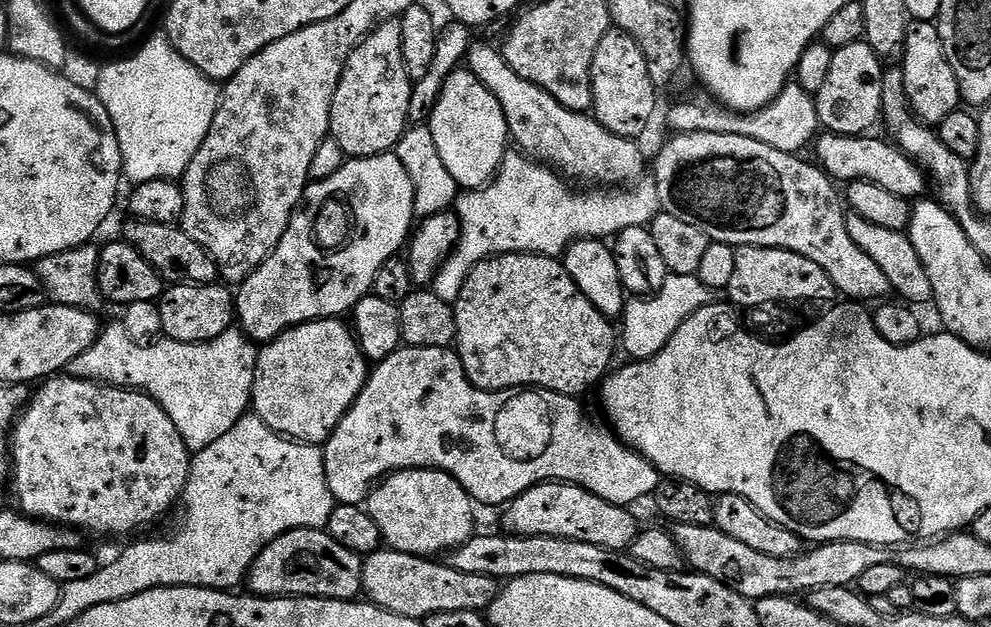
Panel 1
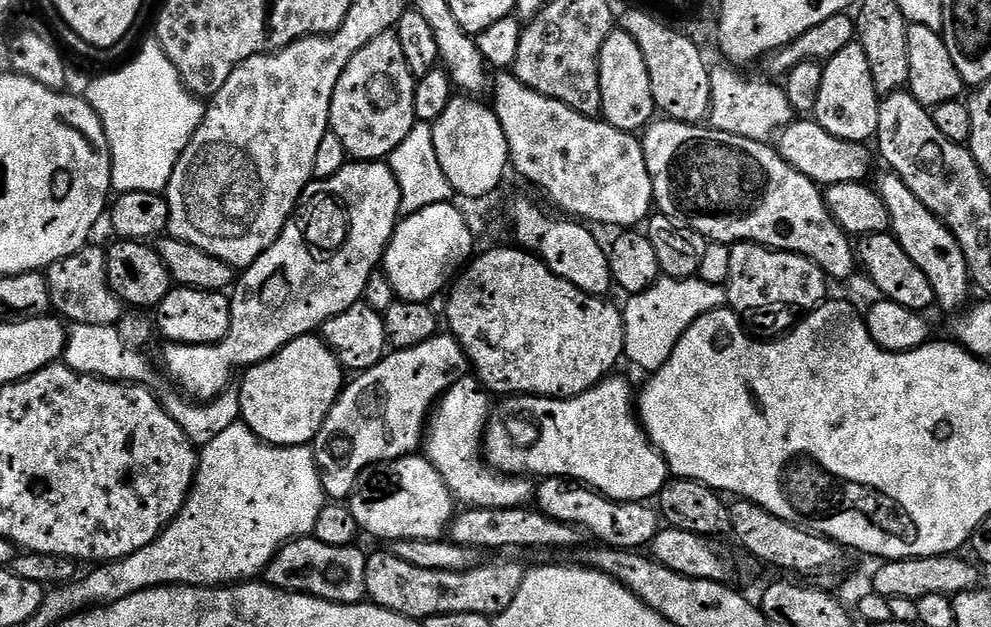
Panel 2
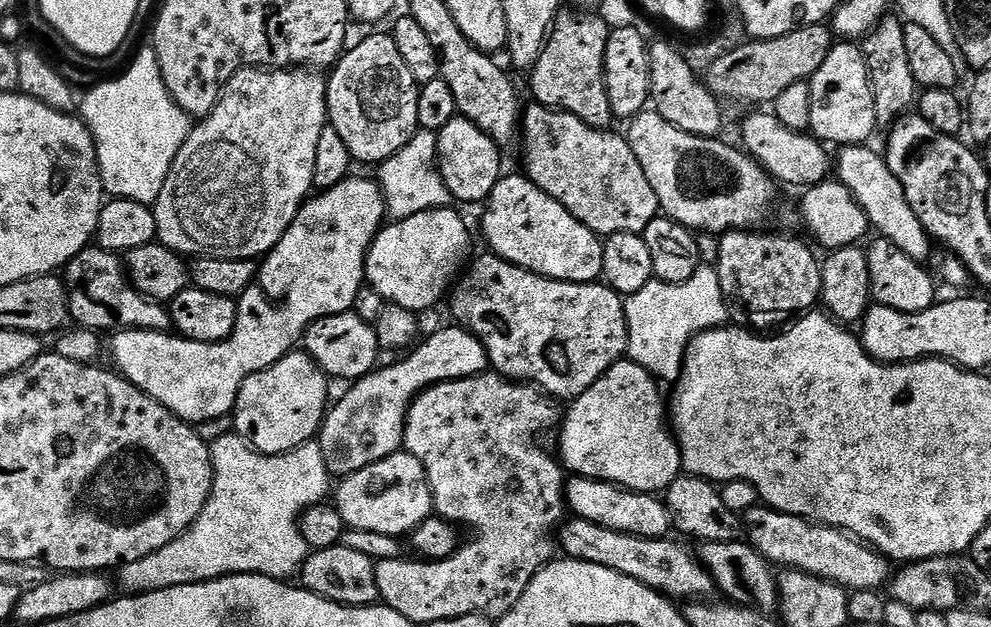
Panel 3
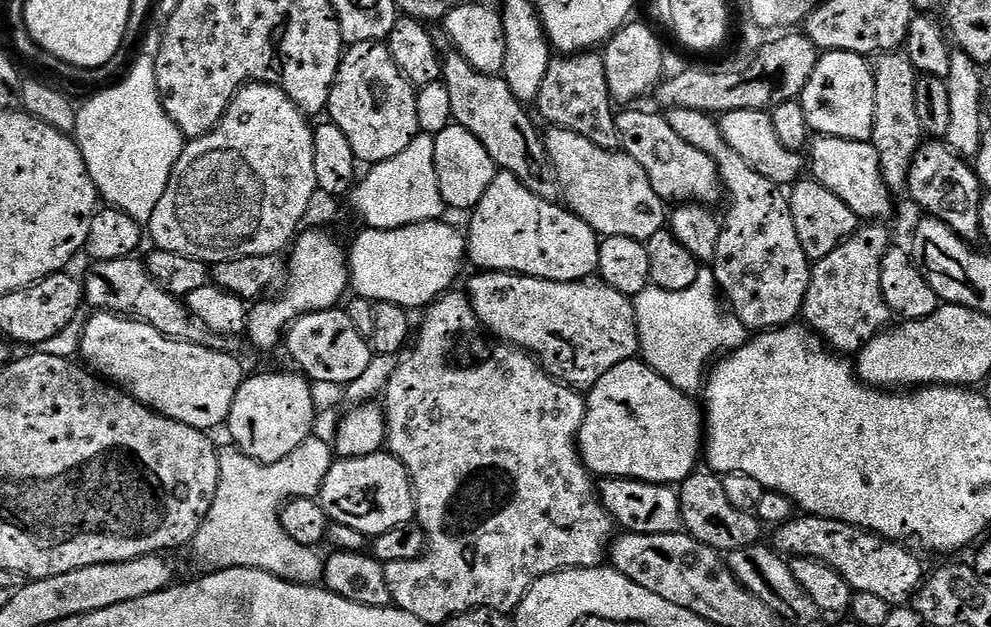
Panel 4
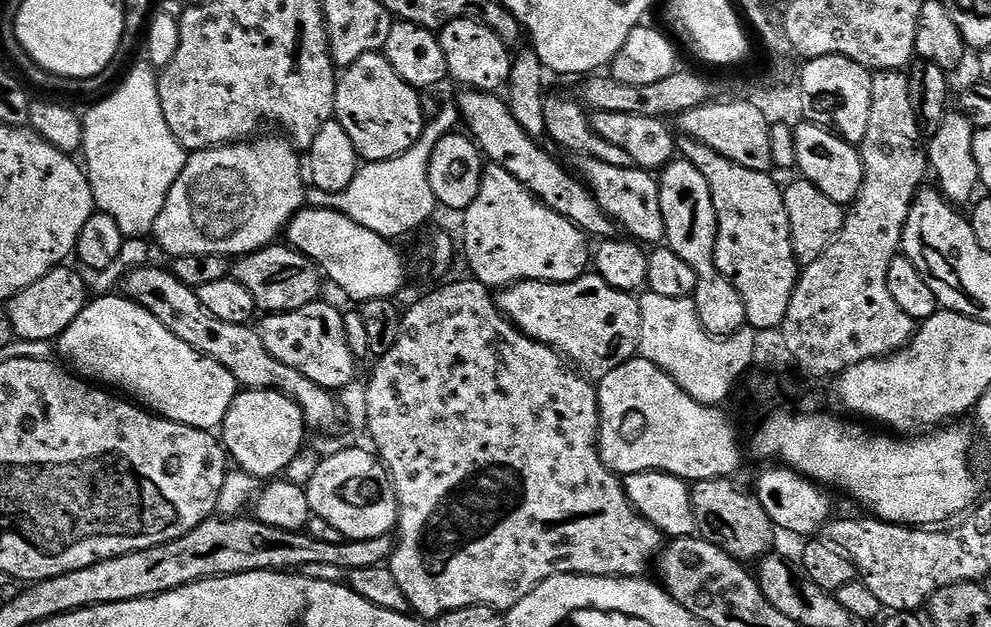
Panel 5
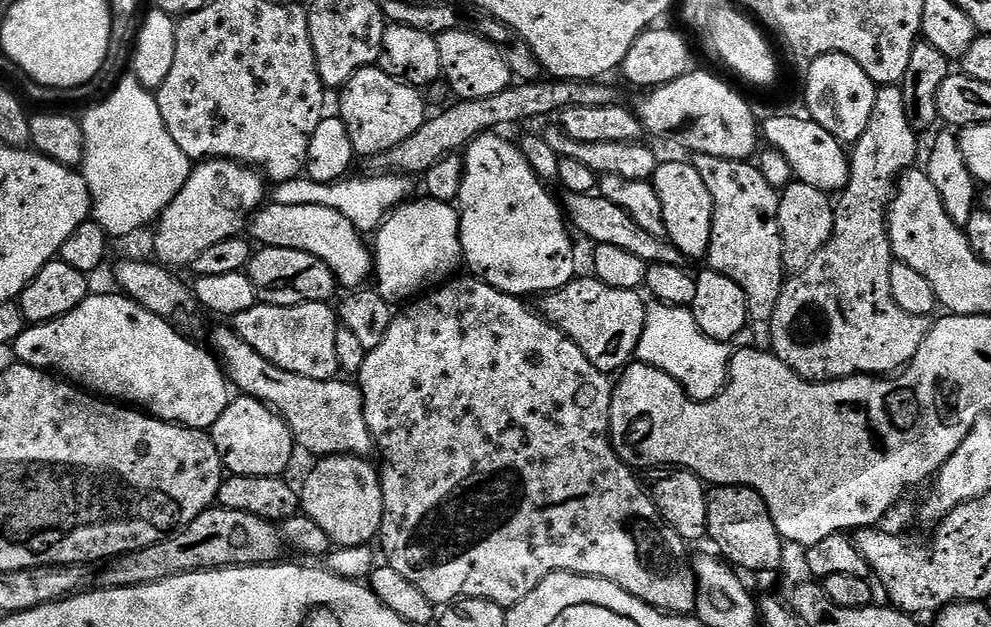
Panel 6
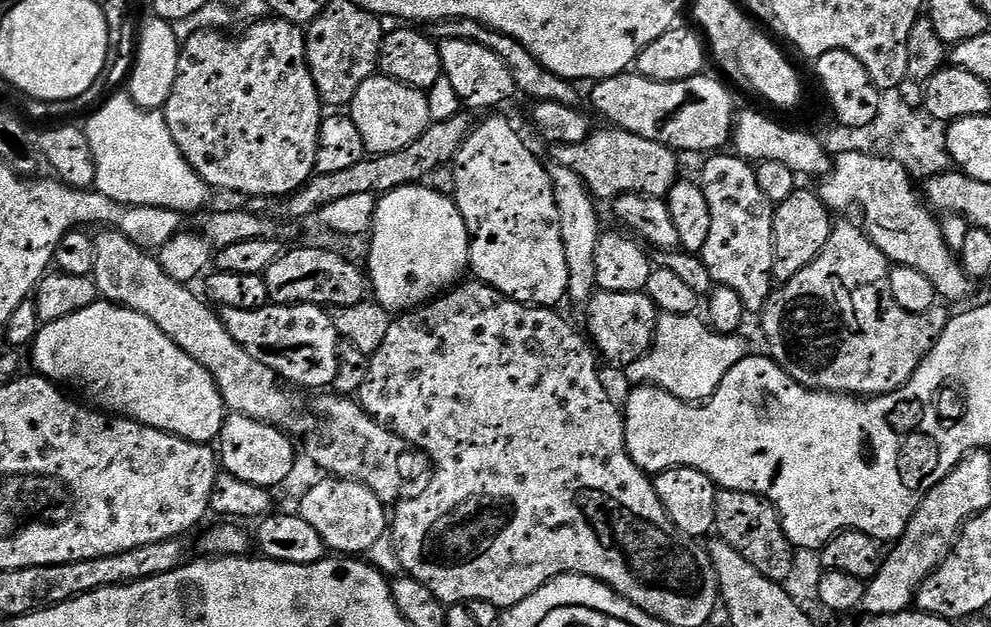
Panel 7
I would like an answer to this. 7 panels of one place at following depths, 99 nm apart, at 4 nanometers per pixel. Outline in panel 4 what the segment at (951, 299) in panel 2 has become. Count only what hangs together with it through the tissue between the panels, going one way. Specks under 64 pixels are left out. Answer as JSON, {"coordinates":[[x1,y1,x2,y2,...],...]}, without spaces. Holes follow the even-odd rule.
{"coordinates":[[817,135,811,141,810,176,826,190,838,194,850,210,864,222,880,222,892,212,892,196,880,172,878,150,867,140,843,140,833,136],[892,195,892,196,891,196]]}

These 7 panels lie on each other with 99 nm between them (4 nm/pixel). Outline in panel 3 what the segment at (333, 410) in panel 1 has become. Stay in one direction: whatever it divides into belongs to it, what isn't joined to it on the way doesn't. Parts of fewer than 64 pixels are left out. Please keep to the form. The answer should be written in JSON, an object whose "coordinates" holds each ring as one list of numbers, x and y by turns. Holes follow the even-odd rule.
{"coordinates":[[293,350,274,366,254,373,242,386,236,399,234,428,258,452,282,456,298,446,309,443,319,433,320,425,330,407,329,377,315,360,303,350]]}

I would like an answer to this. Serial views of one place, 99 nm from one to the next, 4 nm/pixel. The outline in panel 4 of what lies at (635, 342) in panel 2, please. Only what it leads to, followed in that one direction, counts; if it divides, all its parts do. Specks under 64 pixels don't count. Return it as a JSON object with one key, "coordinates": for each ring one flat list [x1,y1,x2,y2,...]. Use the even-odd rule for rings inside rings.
{"coordinates":[[708,266,701,267,698,278,694,278,694,286,686,286,686,290,662,290,649,286,642,290,642,294,634,297,634,307,636,329,640,335,639,355,644,363,649,364,658,374,662,374,662,378,666,378,670,386,689,394,703,393,710,369,717,357,738,351,750,336,749,328,737,316,732,315,731,311,726,310,718,295,716,275]]}

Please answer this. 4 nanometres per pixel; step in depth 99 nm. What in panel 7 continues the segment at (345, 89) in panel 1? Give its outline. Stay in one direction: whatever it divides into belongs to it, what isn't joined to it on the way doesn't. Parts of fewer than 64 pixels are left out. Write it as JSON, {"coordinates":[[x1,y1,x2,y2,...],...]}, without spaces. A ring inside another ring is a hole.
{"coordinates":[[383,74,362,82,352,99,350,115,354,126,358,126,358,134,362,134,365,153,374,156,394,154,394,150,402,150,417,140,434,120,432,108,424,96,427,95,421,89,399,84]]}

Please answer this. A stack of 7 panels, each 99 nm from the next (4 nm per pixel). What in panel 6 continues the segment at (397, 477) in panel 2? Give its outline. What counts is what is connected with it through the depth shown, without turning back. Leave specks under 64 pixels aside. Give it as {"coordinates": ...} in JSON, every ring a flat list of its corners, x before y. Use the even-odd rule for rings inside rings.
{"coordinates":[[329,456,321,459,320,464,304,480,304,488,299,489,300,503,303,515,309,516,326,534,330,534,333,545,340,548,364,548,375,541,380,535,382,514,384,513,384,499,380,485,380,472,368,465,369,461,354,456]]}

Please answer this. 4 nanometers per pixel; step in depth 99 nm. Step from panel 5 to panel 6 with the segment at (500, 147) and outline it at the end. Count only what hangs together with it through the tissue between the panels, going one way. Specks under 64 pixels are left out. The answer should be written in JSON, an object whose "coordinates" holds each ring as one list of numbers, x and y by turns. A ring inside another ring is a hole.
{"coordinates":[[570,194,565,200,562,200,562,206,571,224,576,229,592,240,591,243,610,244,619,246,630,251,630,254,637,255,642,258,645,264,662,264,662,265,685,265,685,256,676,249,676,247,667,239,654,238,652,234,647,234,646,230,638,226,632,218,630,218,624,208,620,208,610,202,604,196,599,194]]}

